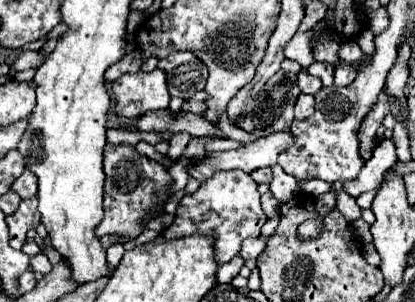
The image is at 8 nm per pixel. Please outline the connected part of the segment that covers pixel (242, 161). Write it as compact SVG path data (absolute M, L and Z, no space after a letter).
M279 131L271 133L255 143L247 143L241 149L235 151L223 151L223 153L209 153L205 161L197 169L193 169L193 177L199 183L205 183L213 173L227 171L227 169L241 169L245 173L251 173L261 167L271 167L277 163L277 157L281 151L289 149L295 143L291 131Z

